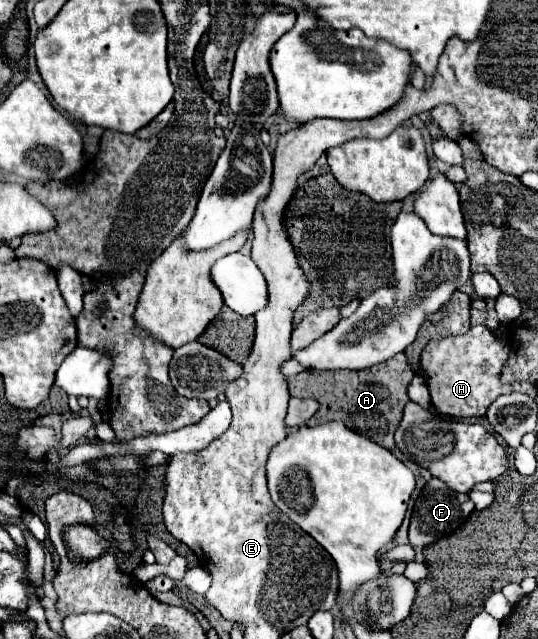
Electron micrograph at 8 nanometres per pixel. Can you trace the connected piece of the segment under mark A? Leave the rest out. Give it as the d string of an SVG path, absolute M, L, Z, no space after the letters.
M404 354L394 356L392 360L380 362L372 368L366 368L360 372L350 372L350 382L348 380L340 382L340 374L336 374L334 378L326 378L326 380L334 380L334 382L316 382L316 378L312 378L312 372L308 372L308 370L300 372L300 374L288 378L290 394L292 394L292 378L296 378L294 380L296 392L300 392L300 388L302 388L302 396L316 398L320 402L320 408L312 416L308 426L330 422L330 420L342 420L348 428L352 428L358 434L364 434L372 442L376 442L388 450L394 448L394 432L402 420L404 404L410 400L406 394L406 388L408 388L410 380L414 378L414 372L406 364Z

